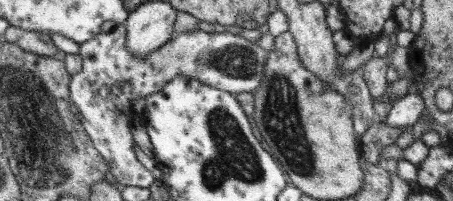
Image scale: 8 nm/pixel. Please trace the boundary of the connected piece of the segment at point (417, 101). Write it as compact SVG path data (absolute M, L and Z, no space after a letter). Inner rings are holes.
M416 91L396 99L392 103L391 110L387 113L384 122L392 127L414 125L418 119L421 119L421 115L425 111L427 111L426 102L421 93Z

